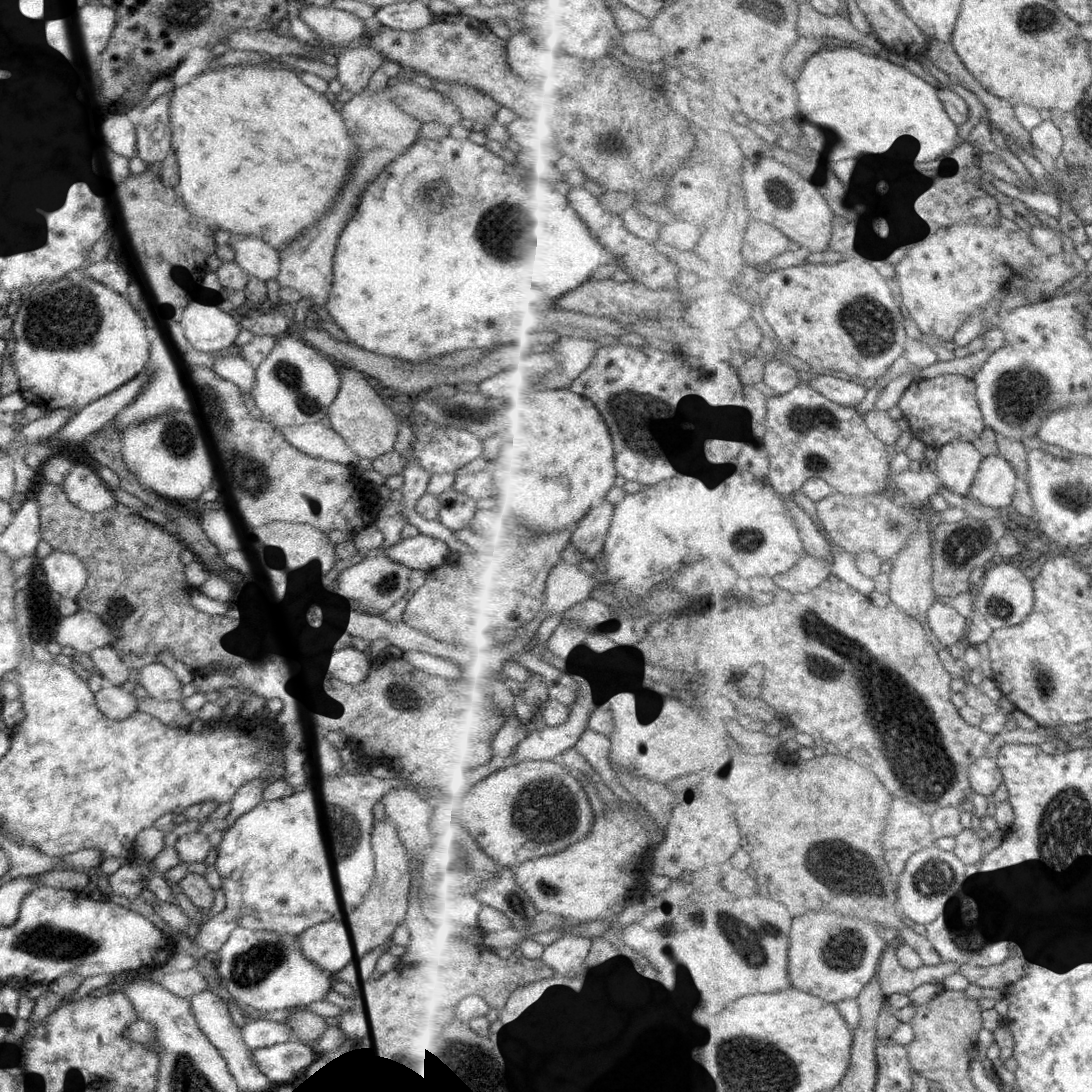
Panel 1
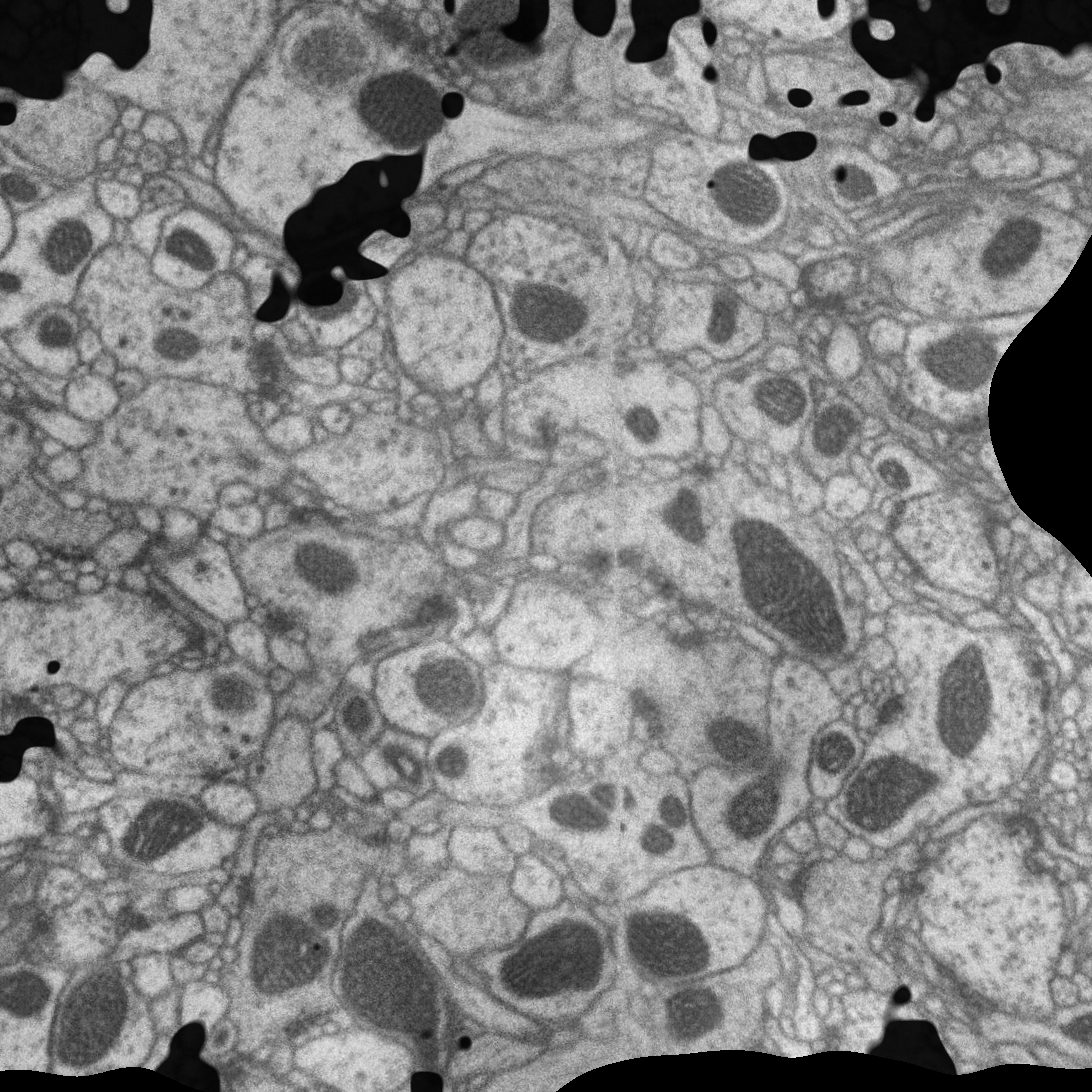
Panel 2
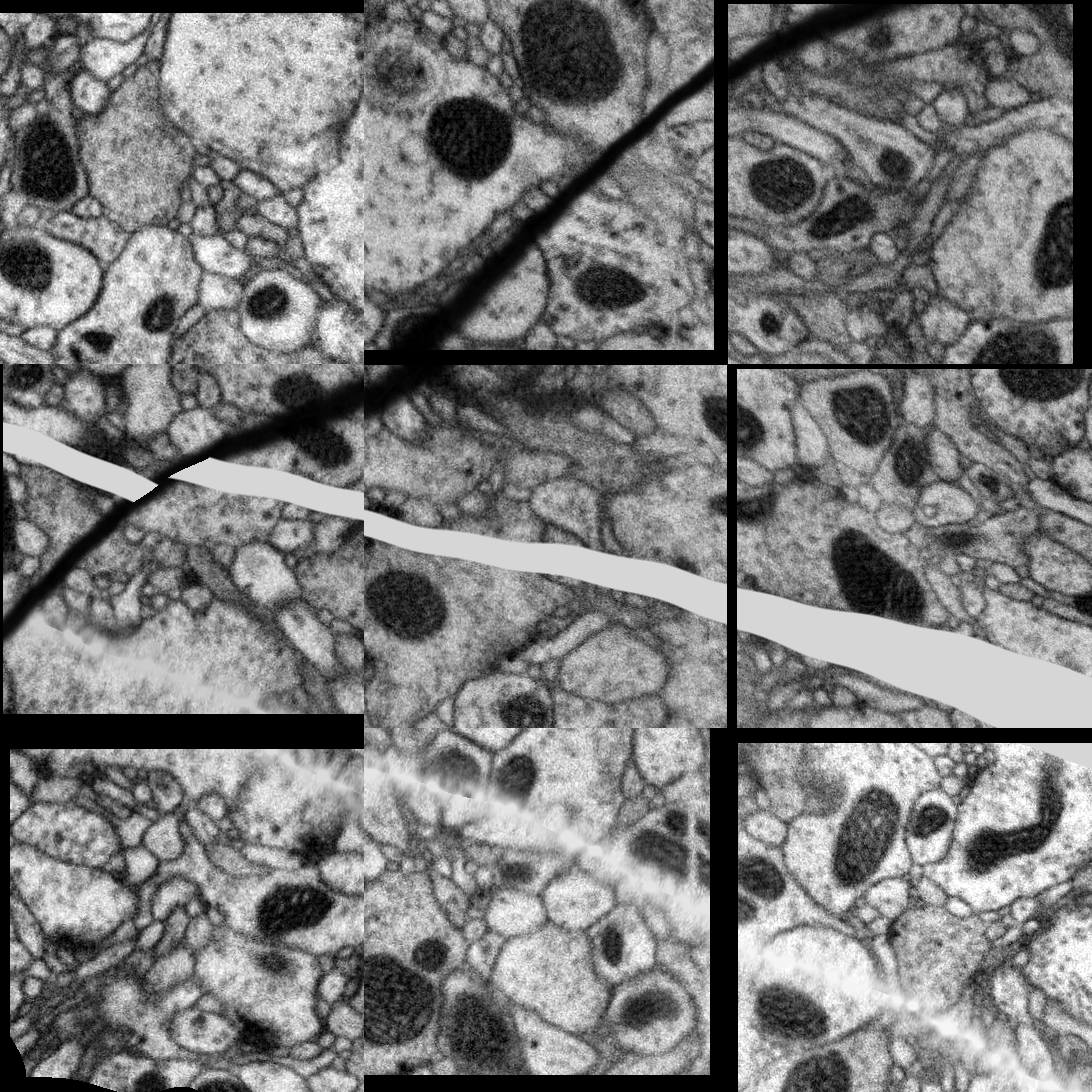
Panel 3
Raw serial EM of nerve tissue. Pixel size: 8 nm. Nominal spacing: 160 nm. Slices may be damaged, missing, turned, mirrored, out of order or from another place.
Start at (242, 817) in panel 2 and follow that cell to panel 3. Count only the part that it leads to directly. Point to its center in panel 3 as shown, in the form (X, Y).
(353, 874)

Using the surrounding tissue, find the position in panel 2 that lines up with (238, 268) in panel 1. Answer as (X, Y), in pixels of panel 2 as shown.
(144, 133)

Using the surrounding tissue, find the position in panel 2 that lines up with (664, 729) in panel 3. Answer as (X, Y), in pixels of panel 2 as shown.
(595, 708)

